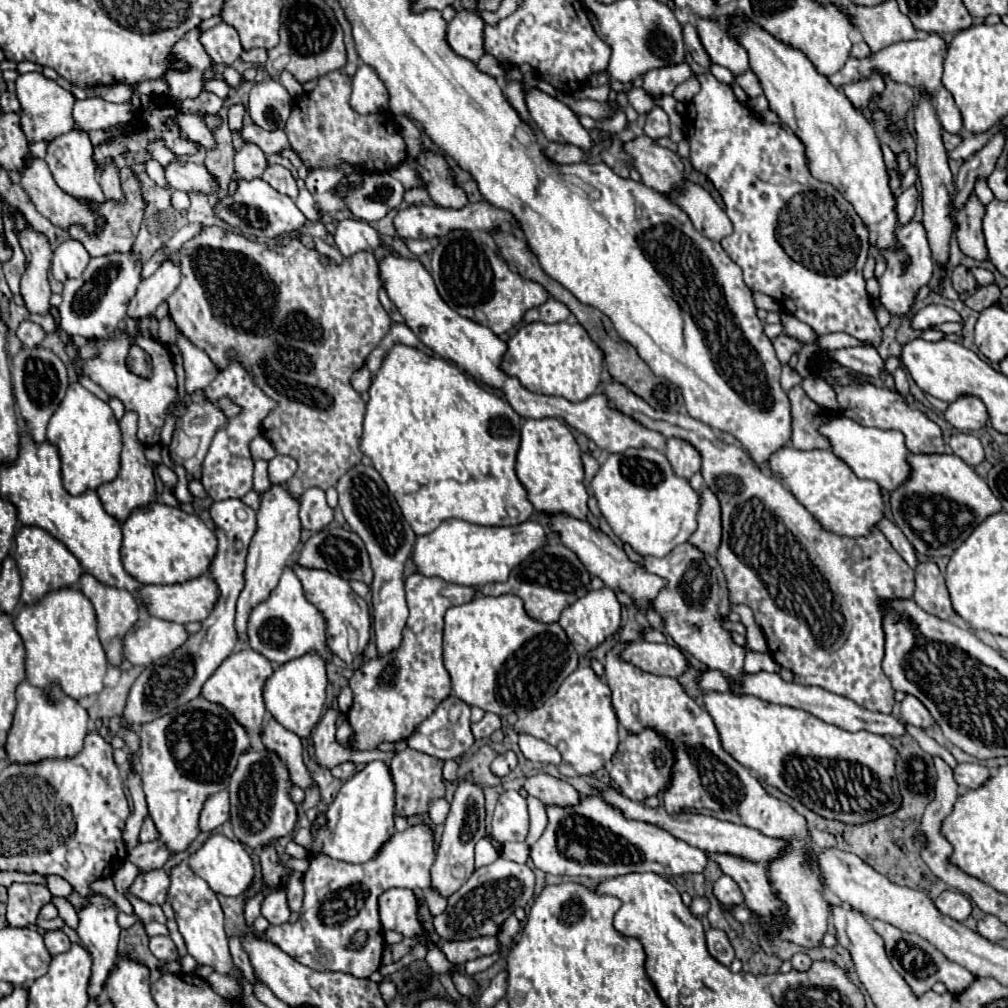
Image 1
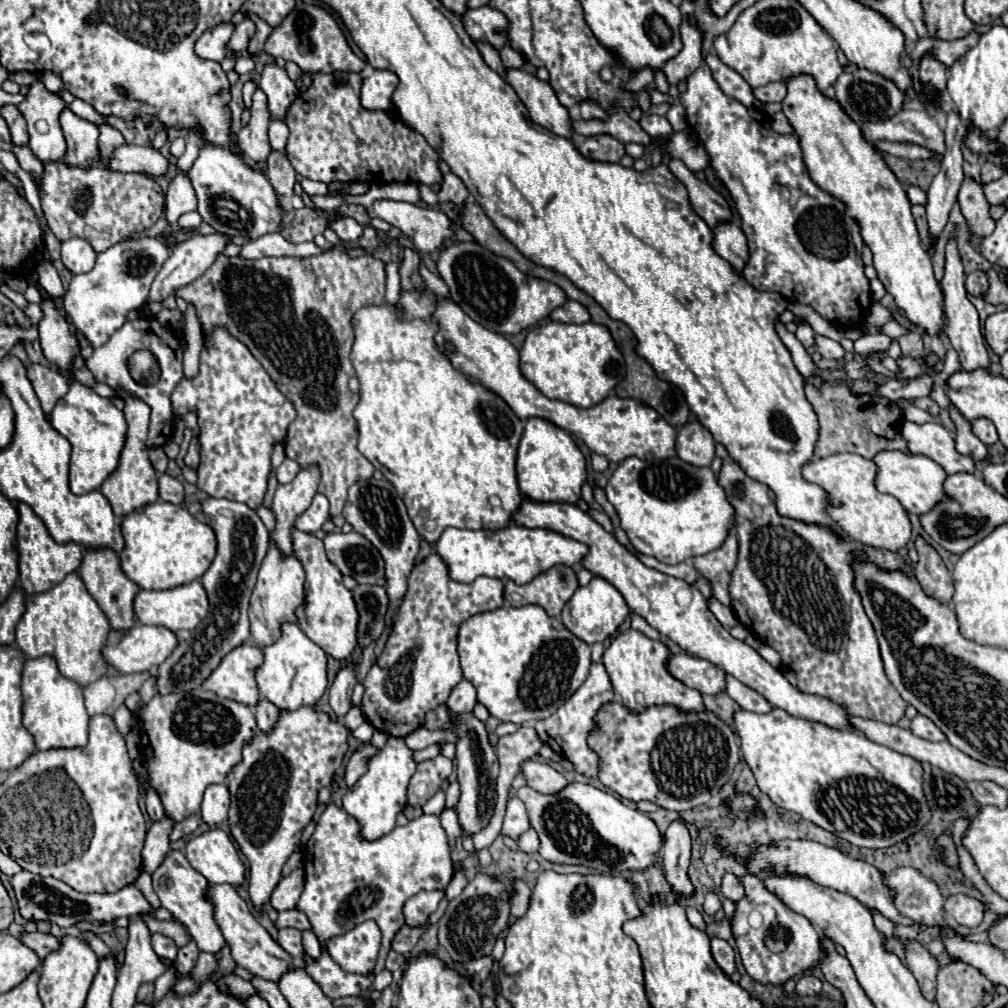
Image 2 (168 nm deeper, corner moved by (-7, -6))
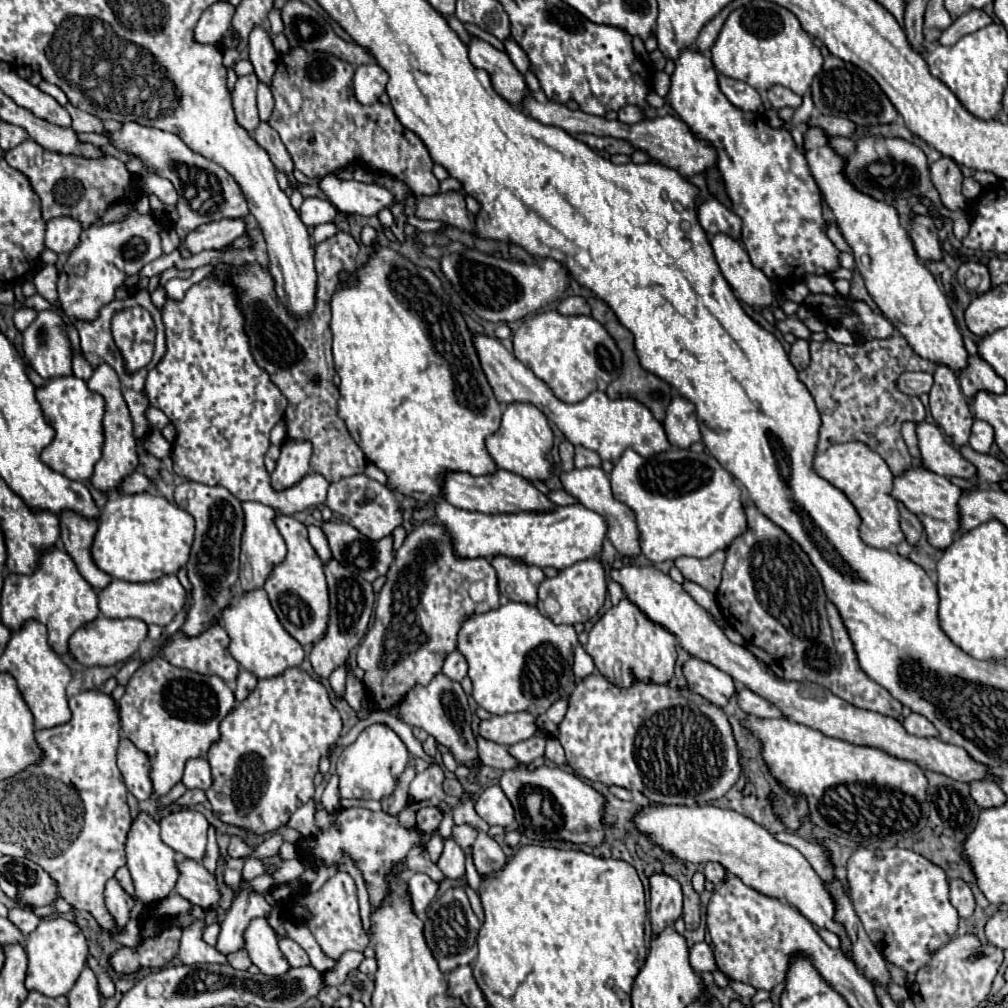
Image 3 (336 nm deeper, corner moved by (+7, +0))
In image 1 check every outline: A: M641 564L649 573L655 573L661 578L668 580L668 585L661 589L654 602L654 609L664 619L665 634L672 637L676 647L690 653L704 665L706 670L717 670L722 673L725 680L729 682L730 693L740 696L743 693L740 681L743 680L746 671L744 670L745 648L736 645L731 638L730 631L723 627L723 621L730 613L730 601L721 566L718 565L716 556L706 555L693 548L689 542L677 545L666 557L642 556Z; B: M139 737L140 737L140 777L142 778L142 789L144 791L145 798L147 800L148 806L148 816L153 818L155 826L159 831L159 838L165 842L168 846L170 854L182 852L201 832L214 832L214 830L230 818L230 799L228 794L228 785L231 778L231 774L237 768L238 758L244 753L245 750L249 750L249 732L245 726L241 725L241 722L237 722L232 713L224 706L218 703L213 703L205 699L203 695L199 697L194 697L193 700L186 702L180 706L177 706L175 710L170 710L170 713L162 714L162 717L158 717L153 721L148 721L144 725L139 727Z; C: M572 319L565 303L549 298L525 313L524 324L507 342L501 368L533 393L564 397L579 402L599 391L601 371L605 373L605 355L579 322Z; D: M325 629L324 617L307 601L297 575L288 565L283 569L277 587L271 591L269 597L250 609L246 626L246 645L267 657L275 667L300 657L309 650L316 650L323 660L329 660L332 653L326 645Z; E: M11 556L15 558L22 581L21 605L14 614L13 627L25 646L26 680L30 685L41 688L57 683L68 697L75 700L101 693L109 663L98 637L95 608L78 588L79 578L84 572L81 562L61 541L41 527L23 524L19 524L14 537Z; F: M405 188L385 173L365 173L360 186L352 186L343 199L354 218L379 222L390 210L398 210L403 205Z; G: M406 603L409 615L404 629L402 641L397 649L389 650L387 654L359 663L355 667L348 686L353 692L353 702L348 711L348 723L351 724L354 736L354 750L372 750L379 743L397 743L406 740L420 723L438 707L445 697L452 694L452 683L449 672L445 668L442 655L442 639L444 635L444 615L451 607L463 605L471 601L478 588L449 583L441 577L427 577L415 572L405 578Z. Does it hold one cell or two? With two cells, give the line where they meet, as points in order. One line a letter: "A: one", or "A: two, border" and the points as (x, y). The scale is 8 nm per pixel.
A: one
B: two, border (227, 790), (218, 790), (202, 803), (197, 822), (200, 830)
C: two, border (571, 320), (561, 320), (552, 323), (540, 320), (524, 322)
D: one
E: two, border (77, 586), (63, 586), (47, 592), (37, 602), (21, 604)
F: one
G: one

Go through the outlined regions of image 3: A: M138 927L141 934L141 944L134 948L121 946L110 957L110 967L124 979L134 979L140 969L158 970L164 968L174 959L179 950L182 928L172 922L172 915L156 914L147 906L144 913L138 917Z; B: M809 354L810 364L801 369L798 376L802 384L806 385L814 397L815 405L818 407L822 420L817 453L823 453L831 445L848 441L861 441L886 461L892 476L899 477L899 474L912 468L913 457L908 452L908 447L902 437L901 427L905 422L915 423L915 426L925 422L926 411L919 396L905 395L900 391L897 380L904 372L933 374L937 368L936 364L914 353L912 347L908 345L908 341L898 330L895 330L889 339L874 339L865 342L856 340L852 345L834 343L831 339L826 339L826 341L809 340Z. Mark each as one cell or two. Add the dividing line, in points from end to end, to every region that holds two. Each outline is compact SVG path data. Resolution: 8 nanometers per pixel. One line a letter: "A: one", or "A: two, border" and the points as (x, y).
A: one
B: one

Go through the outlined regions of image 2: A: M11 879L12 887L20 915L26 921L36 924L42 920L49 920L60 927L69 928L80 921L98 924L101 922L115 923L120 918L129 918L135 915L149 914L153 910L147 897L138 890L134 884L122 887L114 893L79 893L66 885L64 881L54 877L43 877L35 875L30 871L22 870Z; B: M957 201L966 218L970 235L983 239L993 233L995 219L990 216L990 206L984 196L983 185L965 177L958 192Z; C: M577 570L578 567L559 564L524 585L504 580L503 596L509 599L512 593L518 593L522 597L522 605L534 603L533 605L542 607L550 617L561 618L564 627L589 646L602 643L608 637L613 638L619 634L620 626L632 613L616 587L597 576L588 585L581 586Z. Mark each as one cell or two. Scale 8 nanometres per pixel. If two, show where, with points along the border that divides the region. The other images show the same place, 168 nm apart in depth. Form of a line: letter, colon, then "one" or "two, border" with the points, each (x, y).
A: one
B: one
C: two, border (580, 585), (561, 609), (561, 617)

